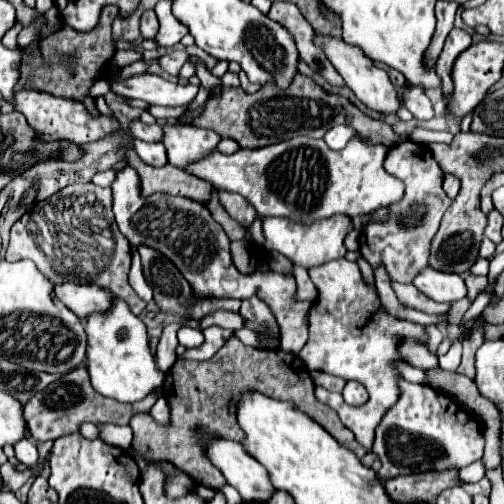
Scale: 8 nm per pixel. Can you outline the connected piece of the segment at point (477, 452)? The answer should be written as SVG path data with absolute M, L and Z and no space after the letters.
M405 378L399 380L399 400L385 412L379 426L375 428L373 452L381 458L379 478L393 478L399 474L463 468L483 458L483 430L481 424L463 412L463 408L433 390L427 384L413 384Z

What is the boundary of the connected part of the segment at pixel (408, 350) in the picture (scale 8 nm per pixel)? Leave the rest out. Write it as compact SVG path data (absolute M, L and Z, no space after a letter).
M403 338L403 342L399 342L399 354L405 358L405 362L409 362L415 368L427 370L427 368L437 368L439 366L437 356L433 356L425 348L425 344L417 342L415 338L409 338L409 340Z

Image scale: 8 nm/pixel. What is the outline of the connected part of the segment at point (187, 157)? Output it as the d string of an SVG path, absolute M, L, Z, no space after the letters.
M167 124L163 132L165 132L163 144L167 148L169 162L183 170L195 162L205 160L211 154L211 150L215 150L217 144L221 142L221 138L215 132L193 128L189 124L185 124L183 128Z

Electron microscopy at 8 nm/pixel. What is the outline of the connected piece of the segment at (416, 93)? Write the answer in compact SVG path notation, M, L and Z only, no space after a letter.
M411 84L405 86L403 88L403 104L417 120L431 120L433 118L431 100L425 96L425 92L421 88L415 88Z

